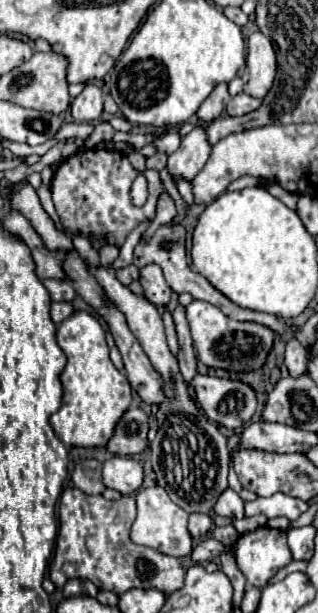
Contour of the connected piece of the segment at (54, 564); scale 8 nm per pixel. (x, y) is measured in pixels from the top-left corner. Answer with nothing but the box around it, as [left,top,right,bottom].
[49,488,185,594]

